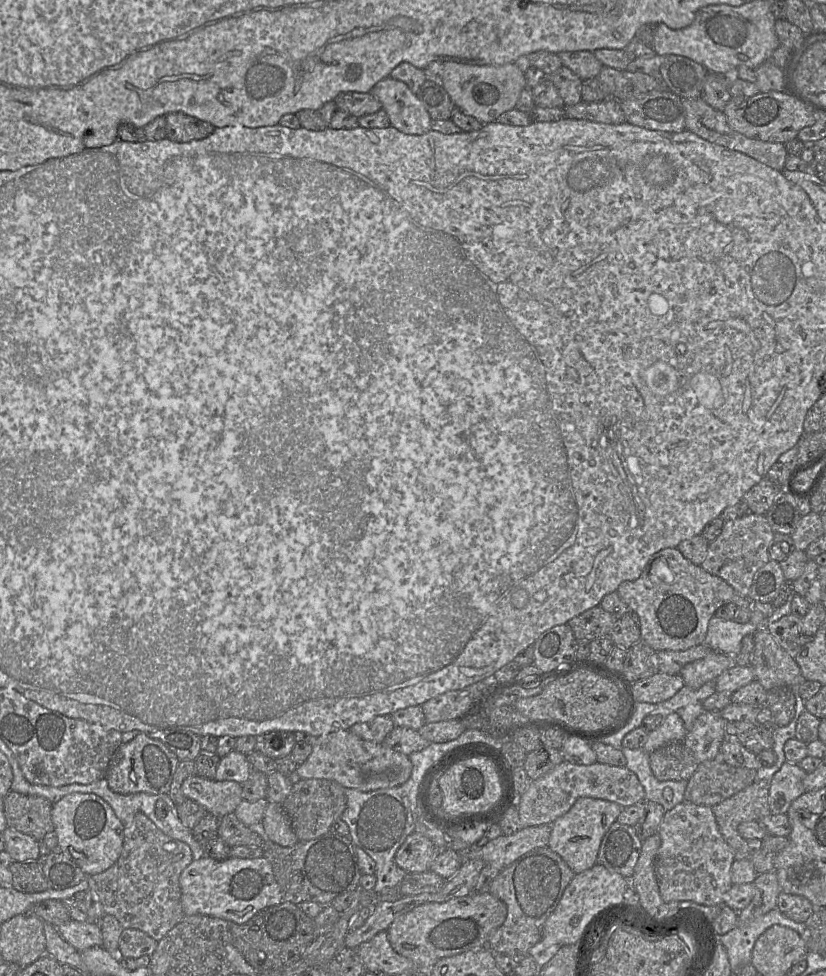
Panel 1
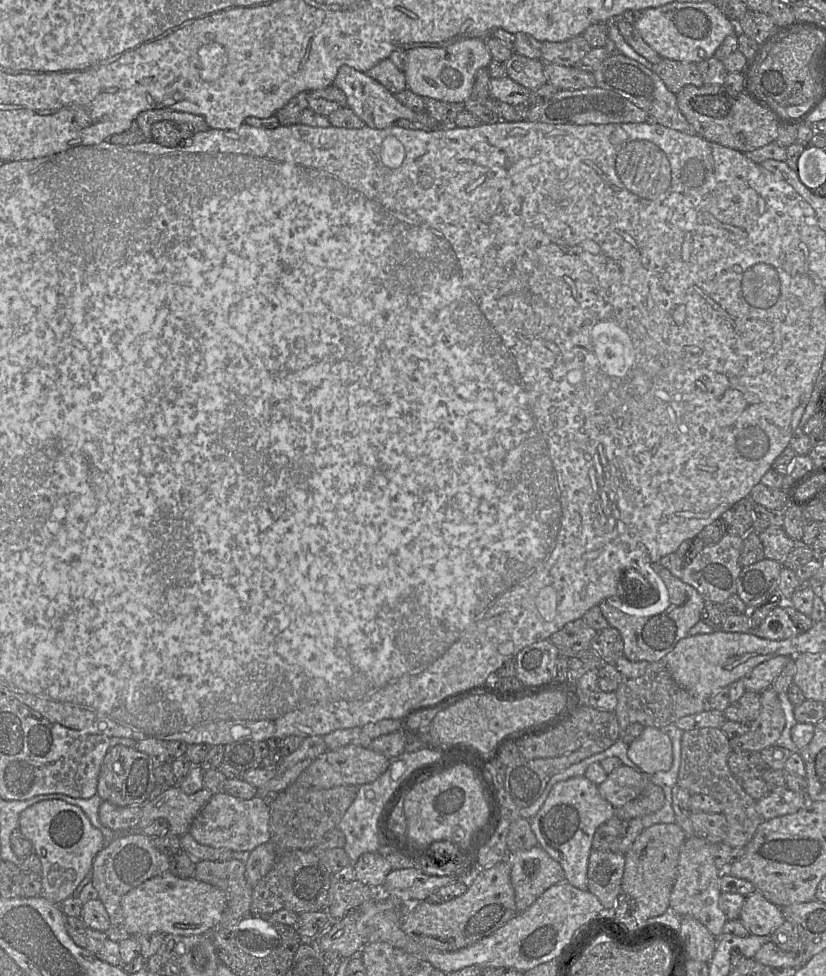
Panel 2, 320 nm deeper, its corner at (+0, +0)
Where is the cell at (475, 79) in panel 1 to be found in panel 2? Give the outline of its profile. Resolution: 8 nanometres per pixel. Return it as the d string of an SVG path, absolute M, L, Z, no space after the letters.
M461 38L441 47L416 47L407 50L408 63L404 74L407 80L407 89L424 99L435 99L444 102L465 103L471 96L474 85L474 76L478 69L487 68L493 57L481 38Z

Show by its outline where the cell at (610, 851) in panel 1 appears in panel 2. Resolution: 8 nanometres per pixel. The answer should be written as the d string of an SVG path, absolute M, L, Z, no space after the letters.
M592 849L588 859L588 890L594 894L605 910L613 910L621 893L625 867L625 854Z

